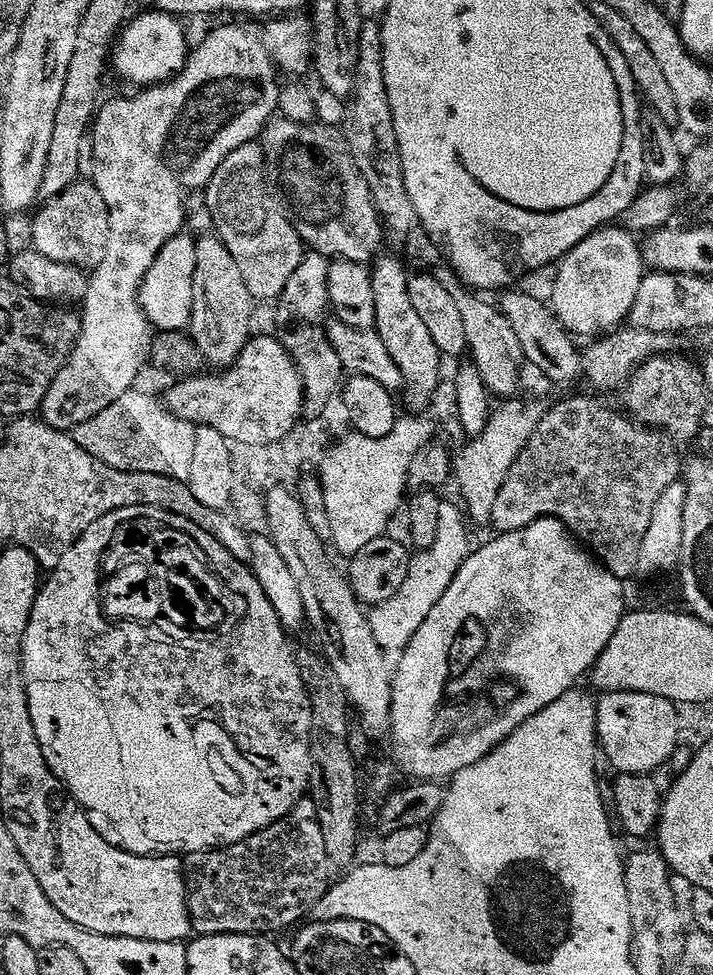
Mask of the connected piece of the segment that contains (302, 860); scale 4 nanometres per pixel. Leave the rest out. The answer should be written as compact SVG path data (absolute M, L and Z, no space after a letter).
M311 798L299 800L288 815L242 842L183 857L182 867L188 891L188 913L192 915L192 930L197 937L228 934L262 936L284 932L287 928L295 929L312 908L318 906L322 894L326 894L330 887L330 861L320 818Z

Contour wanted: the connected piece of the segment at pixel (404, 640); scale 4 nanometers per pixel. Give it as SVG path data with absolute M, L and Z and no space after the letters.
M449 502L442 504L438 536L434 539L432 548L428 551L417 551L411 557L409 576L403 582L402 588L389 601L382 602L368 612L374 642L378 642L378 646L386 654L399 654L406 646L410 646L414 634L418 634L418 626L422 626L422 622L430 618L430 610L438 606L442 594L446 594L450 582L454 582L458 570L470 555L470 547L468 548L470 524L465 513L457 508Z

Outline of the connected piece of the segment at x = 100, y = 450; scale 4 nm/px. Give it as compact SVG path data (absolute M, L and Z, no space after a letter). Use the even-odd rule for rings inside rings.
M140 391L122 394L122 398L106 406L102 414L94 414L90 422L82 422L82 426L74 429L78 446L114 470L162 474L166 478L187 482L194 459L196 428L168 411L150 393Z

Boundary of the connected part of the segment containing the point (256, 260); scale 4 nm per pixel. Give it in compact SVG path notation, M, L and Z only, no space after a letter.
M259 143L244 144L234 154L230 154L218 166L214 178L206 186L208 209L214 218L214 232L220 241L234 254L234 262L238 262L238 270L242 270L242 278L246 278L246 286L250 290L253 301L279 301L282 293L290 287L304 260L306 245L300 239L293 217L287 211L276 205L277 193L274 191L274 180L270 175L268 159L264 156L264 149Z

